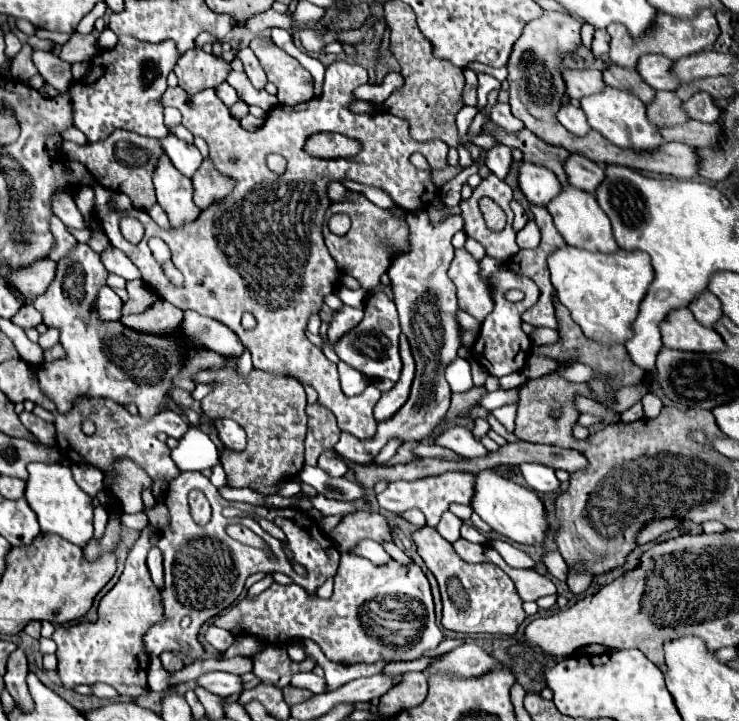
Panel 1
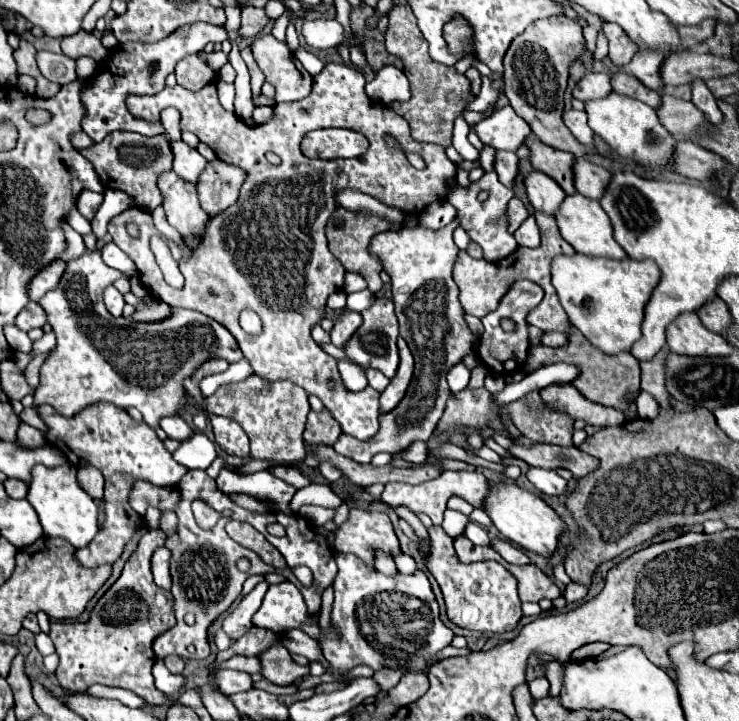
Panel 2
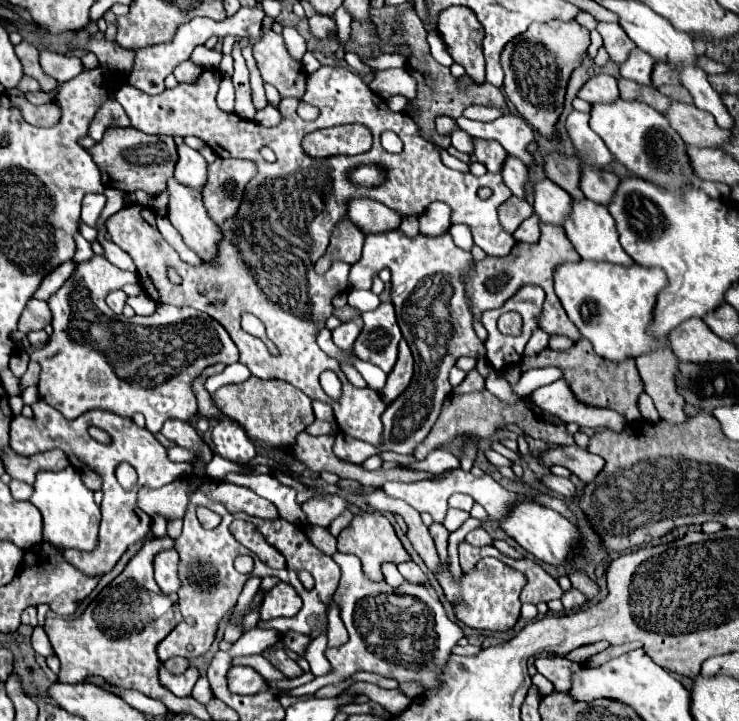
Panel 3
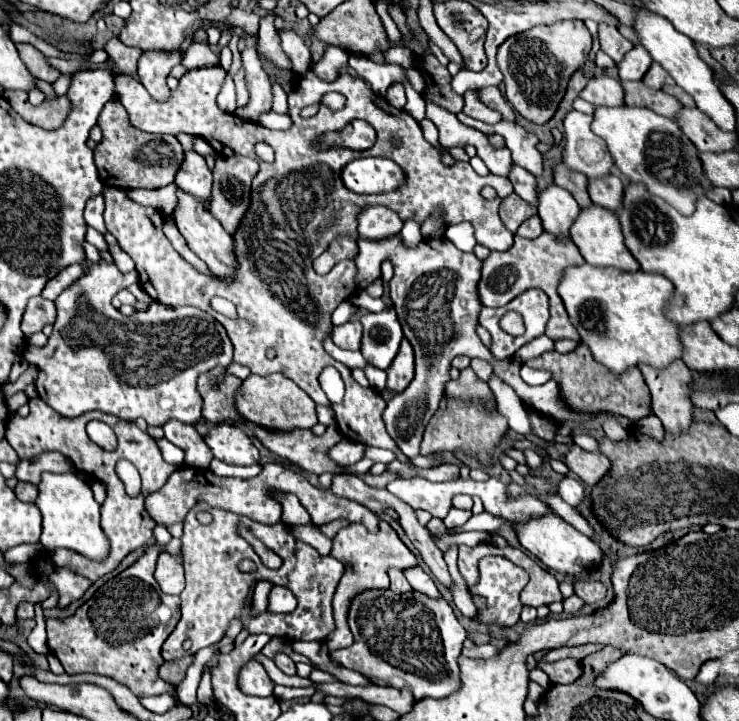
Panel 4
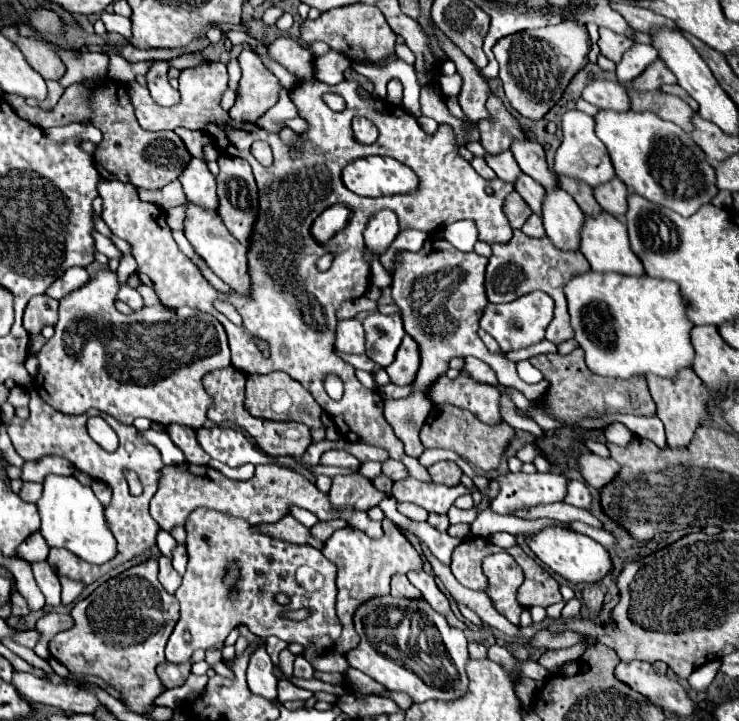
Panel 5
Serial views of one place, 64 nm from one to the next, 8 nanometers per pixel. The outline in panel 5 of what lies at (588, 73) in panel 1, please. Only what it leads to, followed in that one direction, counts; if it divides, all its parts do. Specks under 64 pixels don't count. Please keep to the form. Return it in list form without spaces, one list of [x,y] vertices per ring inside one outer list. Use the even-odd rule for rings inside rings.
[[[592,80],[582,98],[600,110],[614,110],[614,112],[628,112],[630,110],[630,96],[618,82],[608,80]]]

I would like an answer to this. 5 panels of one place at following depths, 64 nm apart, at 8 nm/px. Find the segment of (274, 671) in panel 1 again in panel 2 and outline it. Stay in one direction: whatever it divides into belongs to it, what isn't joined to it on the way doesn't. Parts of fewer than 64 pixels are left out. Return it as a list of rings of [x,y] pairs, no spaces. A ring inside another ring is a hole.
[[[280,642],[262,652],[260,660],[262,660],[262,674],[278,686],[288,686],[294,680],[308,676],[308,666],[298,666],[292,660],[290,652]]]

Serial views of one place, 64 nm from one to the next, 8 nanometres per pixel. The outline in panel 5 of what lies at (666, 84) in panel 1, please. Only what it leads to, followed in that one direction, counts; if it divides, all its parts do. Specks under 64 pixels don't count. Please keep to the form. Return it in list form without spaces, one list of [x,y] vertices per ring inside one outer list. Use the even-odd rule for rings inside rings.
[[[634,44],[628,52],[624,52],[622,60],[616,64],[618,82],[634,80],[646,66],[650,66],[658,58],[658,52],[648,44]]]

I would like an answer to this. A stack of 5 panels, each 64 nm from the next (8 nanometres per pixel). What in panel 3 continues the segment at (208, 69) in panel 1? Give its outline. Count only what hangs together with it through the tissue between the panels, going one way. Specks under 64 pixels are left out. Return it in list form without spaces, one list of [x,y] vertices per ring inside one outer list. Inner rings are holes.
[[[190,60],[182,62],[182,64],[174,70],[174,76],[176,76],[178,82],[194,82],[200,74],[202,74],[202,68],[196,66],[196,64],[192,64]]]

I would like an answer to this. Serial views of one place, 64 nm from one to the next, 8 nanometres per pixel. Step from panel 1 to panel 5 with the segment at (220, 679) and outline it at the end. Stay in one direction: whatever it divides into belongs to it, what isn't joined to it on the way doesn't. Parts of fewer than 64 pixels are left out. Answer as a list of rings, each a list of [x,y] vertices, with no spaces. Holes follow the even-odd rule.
[[[260,644],[256,652],[252,652],[248,662],[248,688],[268,700],[278,698],[278,678],[274,674],[274,664],[266,652],[266,644]]]

